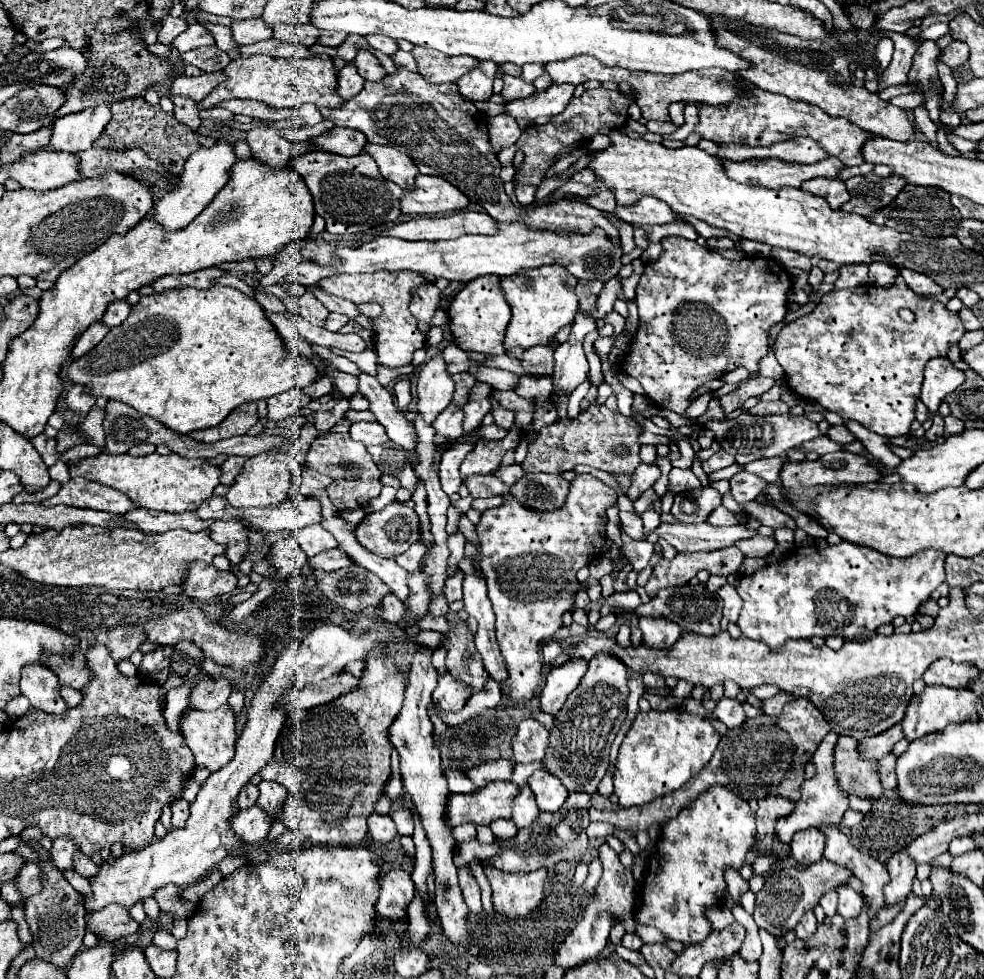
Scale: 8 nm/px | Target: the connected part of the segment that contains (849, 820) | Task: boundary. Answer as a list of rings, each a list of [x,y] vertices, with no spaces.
[[[847,810],[842,818],[839,828],[852,828],[855,825],[859,825],[863,820],[864,815],[854,811],[854,810]]]

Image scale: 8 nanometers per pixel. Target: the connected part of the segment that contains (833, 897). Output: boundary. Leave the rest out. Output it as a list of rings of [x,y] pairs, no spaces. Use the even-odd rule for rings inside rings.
[[[829,891],[829,893],[825,893],[823,897],[821,897],[821,901],[819,901],[819,905],[823,907],[823,911],[825,911],[825,915],[835,915],[835,909],[837,909],[837,893],[835,891]]]

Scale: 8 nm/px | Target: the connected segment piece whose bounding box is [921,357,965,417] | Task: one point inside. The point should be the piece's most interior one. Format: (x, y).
(941, 378)

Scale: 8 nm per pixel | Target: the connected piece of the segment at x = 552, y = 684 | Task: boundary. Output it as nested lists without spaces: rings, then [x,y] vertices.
[[[569,659],[567,663],[553,667],[545,679],[545,687],[541,691],[541,699],[539,705],[545,713],[555,715],[561,705],[565,703],[567,695],[579,685],[583,673],[587,669],[587,661],[579,661],[579,659]]]

